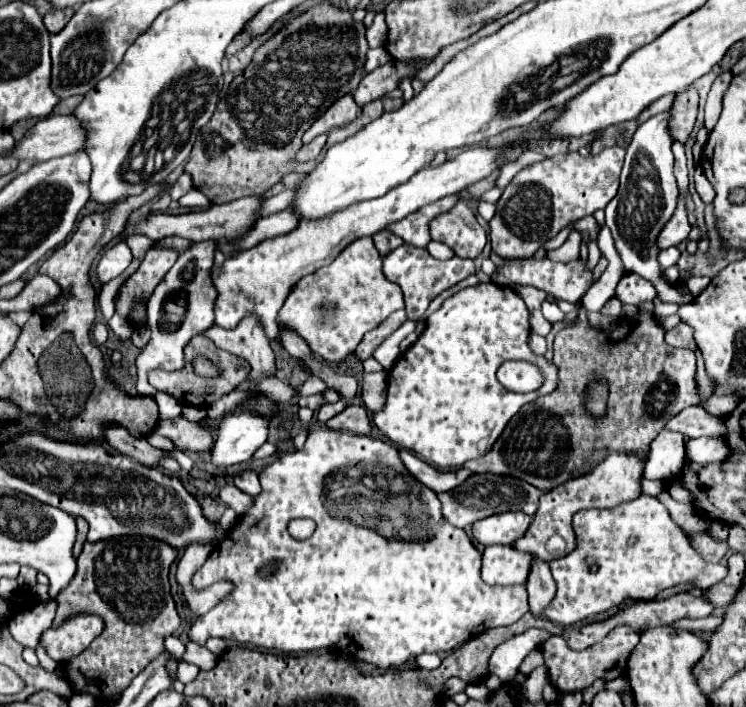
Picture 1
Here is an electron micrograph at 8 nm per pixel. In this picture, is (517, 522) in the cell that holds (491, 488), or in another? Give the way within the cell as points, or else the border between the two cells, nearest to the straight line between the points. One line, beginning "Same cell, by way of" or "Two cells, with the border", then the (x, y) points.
Two cells, with the border (472, 526), (474, 523), (476, 523), (476, 521), (484, 519), (484, 517), (489, 517), (490, 515), (505, 513), (508, 511), (522, 510)

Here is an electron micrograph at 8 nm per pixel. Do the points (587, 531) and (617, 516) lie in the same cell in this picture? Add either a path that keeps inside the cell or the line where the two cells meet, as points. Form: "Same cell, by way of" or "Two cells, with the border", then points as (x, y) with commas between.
Same cell, by way of (602, 523)

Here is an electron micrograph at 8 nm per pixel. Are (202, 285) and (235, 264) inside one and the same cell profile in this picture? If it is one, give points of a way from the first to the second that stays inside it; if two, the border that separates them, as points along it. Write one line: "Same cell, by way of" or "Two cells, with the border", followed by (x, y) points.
Two cells, with the border (213, 324), (213, 300), (216, 300), (217, 291), (213, 288), (210, 272), (211, 268), (215, 266)

